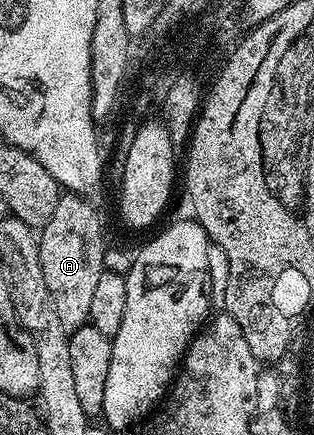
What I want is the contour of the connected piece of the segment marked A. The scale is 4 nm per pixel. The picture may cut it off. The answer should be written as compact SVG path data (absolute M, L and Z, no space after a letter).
M73 194L59 195L56 211L40 230L38 249L40 266L44 270L44 282L56 306L60 326L66 333L75 332L81 324L87 323L92 310L92 297L100 274L104 271L104 254L108 241L102 237L102 220L89 199Z

